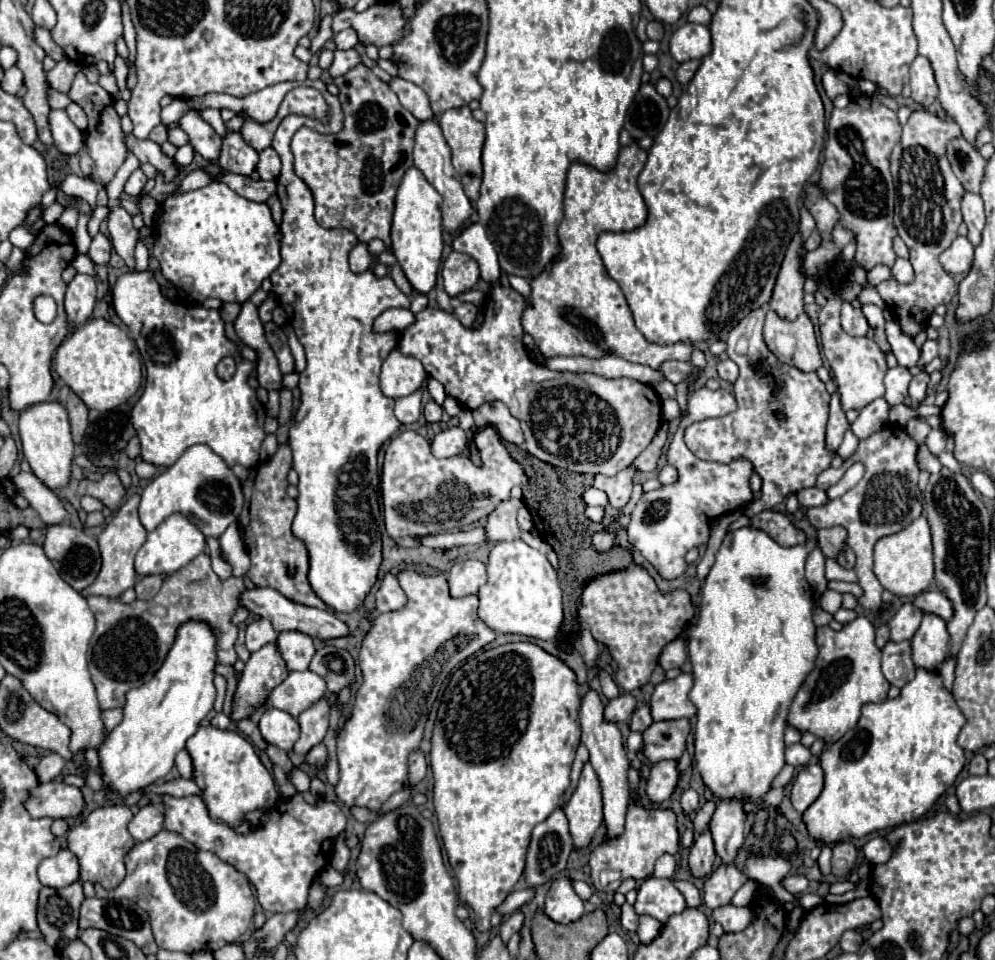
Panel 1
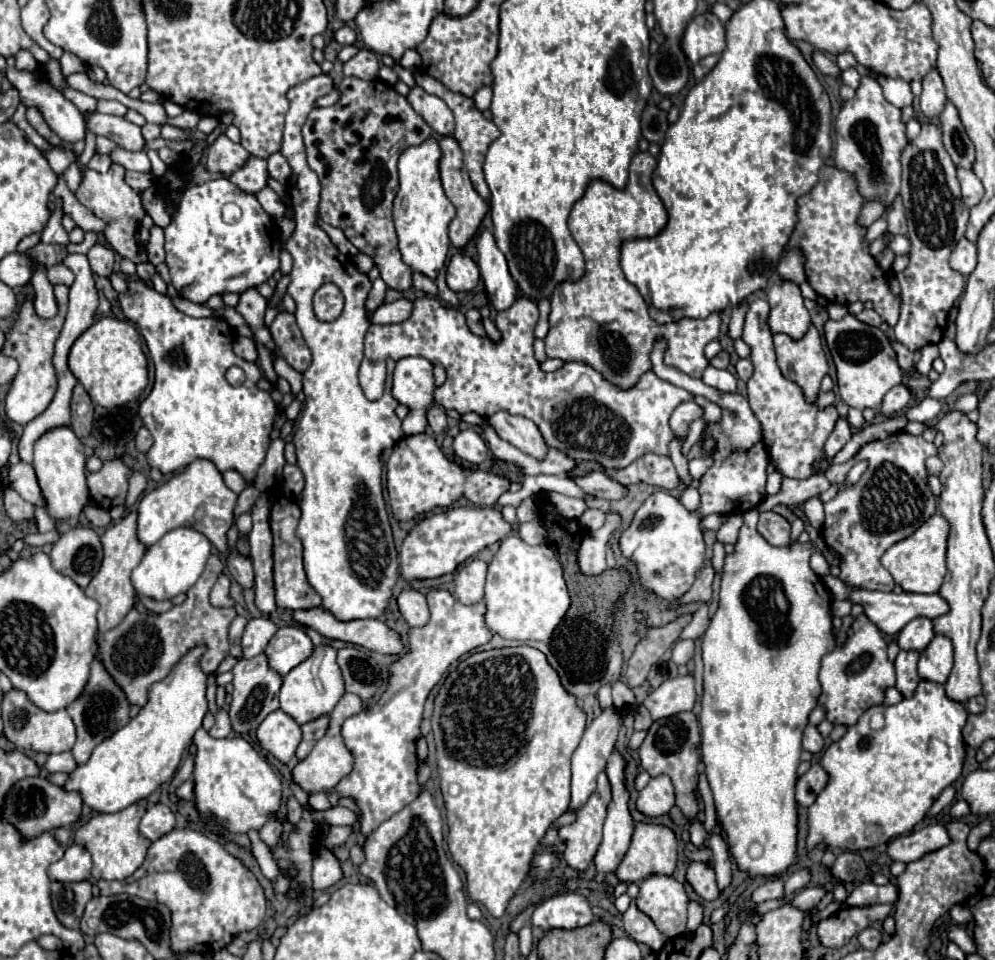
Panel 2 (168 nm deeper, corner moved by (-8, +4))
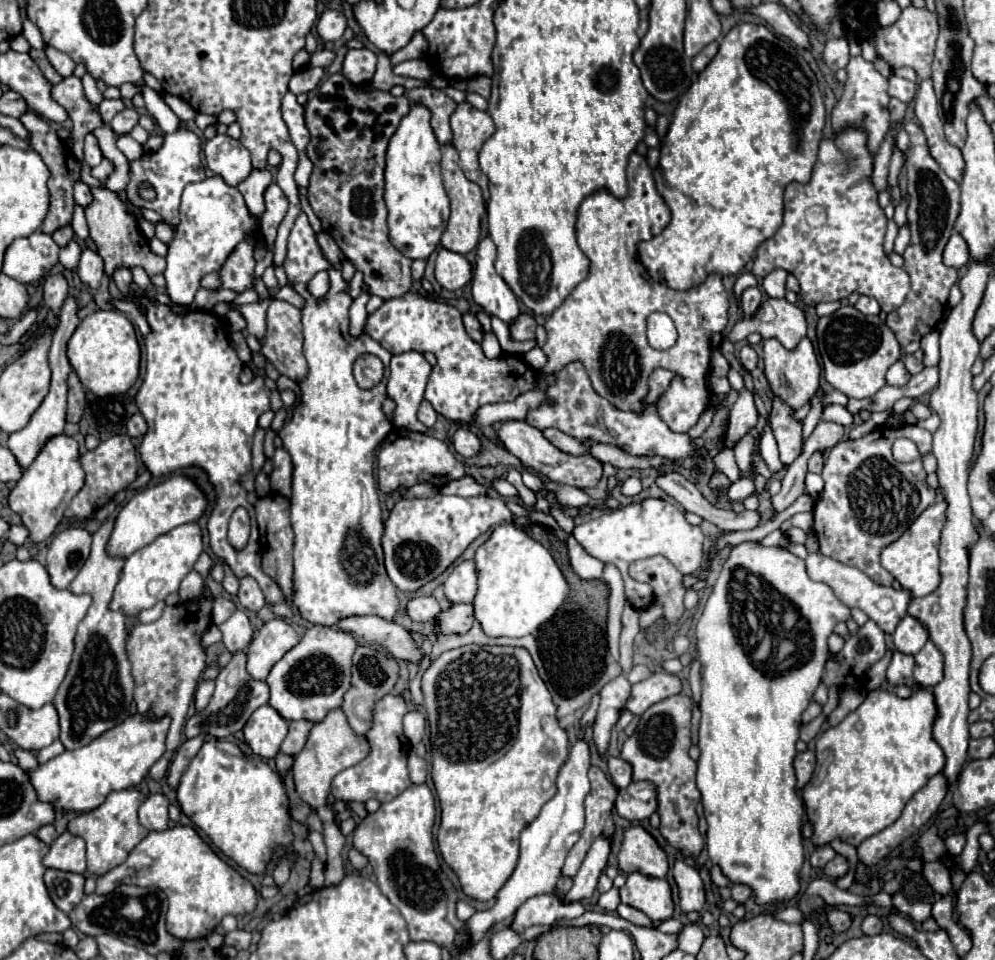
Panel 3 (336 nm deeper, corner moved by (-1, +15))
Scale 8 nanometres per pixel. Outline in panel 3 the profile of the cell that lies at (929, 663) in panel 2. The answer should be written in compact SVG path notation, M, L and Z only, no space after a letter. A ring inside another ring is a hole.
M929 639L925 647L915 655L915 681L923 687L935 687L943 679L941 651Z

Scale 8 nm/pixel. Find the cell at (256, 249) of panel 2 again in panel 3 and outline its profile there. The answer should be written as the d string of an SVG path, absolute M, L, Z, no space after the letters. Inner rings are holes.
M213 175L199 183L189 183L181 197L179 207L179 225L173 227L173 239L167 245L167 293L169 297L179 305L189 305L199 289L201 277L209 273L217 273L221 265L225 263L225 257L237 249L241 241L253 241L253 257L255 261L263 259L263 247L261 247L261 225L259 217L253 217L249 213L241 193L233 189L231 185L225 185L221 177Z

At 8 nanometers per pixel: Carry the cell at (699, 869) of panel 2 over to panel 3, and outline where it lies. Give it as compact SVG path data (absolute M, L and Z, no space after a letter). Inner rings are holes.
M675 861L672 873L675 875L677 885L679 885L681 909L685 913L701 911L701 907L705 905L705 885L699 877L699 871L683 861Z

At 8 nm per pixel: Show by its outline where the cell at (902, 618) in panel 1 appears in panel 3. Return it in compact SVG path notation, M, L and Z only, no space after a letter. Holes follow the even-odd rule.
M905 615L893 633L895 649L901 653L907 653L907 655L915 655L917 651L921 651L921 647L927 643L927 639L929 637L927 637L925 627L919 623L919 619L915 619L911 615Z

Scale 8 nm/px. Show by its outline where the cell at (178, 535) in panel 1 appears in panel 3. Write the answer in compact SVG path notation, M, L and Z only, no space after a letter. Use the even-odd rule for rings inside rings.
M185 523L159 535L153 543L145 545L143 549L127 557L109 607L115 611L123 611L125 615L137 617L141 609L153 607L157 601L165 599L169 593L179 589L181 579L193 569L201 551L203 551L203 535L197 523Z

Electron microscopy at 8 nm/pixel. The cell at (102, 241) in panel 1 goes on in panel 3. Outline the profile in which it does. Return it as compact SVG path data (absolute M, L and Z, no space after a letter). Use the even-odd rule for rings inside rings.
M85 247L81 251L81 259L79 259L79 277L83 283L87 283L89 287L97 289L99 287L99 281L103 277L103 261L99 257L99 253L95 249L89 249Z

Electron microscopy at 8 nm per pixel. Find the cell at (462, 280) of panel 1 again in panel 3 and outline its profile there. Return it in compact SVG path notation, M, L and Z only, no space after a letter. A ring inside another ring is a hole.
M441 247L435 261L435 277L441 283L441 287L449 291L461 289L471 281L471 263L465 255Z

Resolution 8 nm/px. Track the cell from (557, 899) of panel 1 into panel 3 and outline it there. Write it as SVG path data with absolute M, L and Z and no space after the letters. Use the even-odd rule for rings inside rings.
M545 893L545 895L535 895L527 899L515 913L515 919L511 927L515 931L523 931L525 927L531 925L545 925L551 927L559 919L577 919L585 913L585 907L579 901L563 901L555 893Z

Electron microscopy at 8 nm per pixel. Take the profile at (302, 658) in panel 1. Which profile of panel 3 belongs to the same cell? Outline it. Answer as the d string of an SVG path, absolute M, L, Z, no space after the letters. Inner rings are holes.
M271 619L261 625L257 635L253 637L251 645L247 647L247 671L255 679L267 679L271 667L289 651L293 649L301 637L293 629L293 625L285 619Z

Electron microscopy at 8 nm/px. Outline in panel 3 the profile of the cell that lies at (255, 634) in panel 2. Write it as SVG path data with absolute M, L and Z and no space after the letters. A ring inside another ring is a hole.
M237 609L223 625L219 625L219 629L223 633L223 643L229 653L247 649L247 645L253 637L253 625L251 625L247 613L241 609Z

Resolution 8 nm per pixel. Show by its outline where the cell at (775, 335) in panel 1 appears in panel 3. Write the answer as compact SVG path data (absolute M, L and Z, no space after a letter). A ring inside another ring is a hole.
M803 337L793 351L785 349L777 339L764 340L763 353L764 374L769 381L771 391L779 395L783 401L787 401L793 409L799 409L803 403L807 403L817 391L821 375L821 367L817 363L817 355L813 351L809 337Z

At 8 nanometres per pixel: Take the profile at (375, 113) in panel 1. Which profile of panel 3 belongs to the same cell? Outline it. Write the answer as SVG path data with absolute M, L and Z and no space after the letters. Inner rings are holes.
M341 73L331 75L331 77L329 77L327 81L323 81L313 93L309 93L309 101L307 101L307 105L305 105L305 125L307 125L309 133L311 133L311 143L307 145L307 157L313 161L313 173L311 173L311 181L309 181L309 187L307 187L307 189L309 189L309 197L307 197L307 199L309 199L309 203L311 203L313 211L315 211L315 215L321 219L323 229L337 241L337 245L341 247L341 251L345 253L345 257L357 267L357 271L361 271L361 273L365 275L363 281L369 285L369 291L371 291L373 295L383 297L383 299L401 297L401 295L405 295L405 293L411 289L411 283L409 283L409 279L411 279L411 259L407 259L403 253L399 253L399 251L391 245L391 241L389 241L389 233L387 233L387 207L385 207L385 201L383 201L383 185L385 185L383 173L385 173L385 151L387 151L387 143L389 143L391 135L397 131L401 119L403 119L405 115L409 115L409 109L411 109L411 103L409 103L409 99L407 99L405 95L393 97L389 91L375 91L375 89L371 89L369 83L367 83L367 85L353 85L353 83L349 83Z

